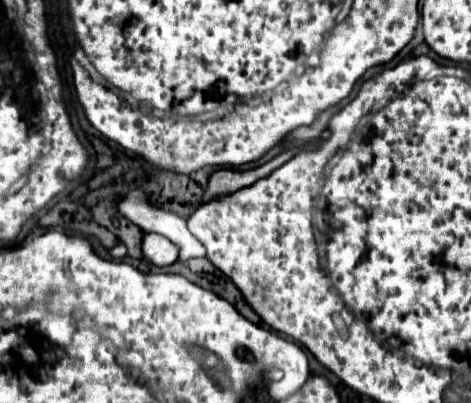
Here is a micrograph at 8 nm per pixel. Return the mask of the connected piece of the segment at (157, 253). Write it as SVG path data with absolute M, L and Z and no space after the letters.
M145 233L141 239L141 253L157 267L165 267L177 261L177 247L163 235Z

